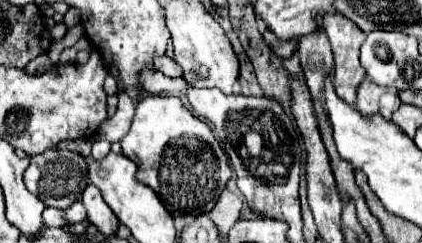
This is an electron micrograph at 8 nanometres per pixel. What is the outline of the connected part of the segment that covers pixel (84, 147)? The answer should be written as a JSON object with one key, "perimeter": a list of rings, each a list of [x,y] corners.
{"perimeter":[[[67,140],[67,142],[59,142],[57,148],[69,148],[69,150],[79,152],[81,156],[89,158],[89,154],[91,154],[91,144],[93,144],[91,140]]]}

